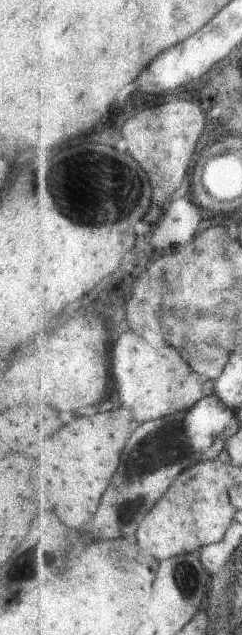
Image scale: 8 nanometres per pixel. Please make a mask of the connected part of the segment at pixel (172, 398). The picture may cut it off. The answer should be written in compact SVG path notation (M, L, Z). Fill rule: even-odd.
M126 332L116 350L114 374L120 384L122 400L126 406L134 410L136 420L148 422L160 416L170 416L176 412L186 412L200 402L202 394L202 378L200 374L180 356L180 352L172 346L154 348L150 342L136 332ZM166 382L166 386L162 386ZM166 388L166 390L162 390Z

